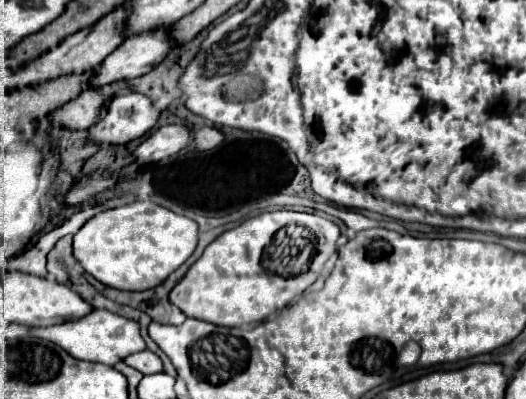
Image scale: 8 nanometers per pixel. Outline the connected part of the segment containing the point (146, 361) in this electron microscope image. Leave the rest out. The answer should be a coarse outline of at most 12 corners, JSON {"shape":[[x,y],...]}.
{"shape":[[150,350],[132,354],[124,362],[142,374],[162,372],[162,360]]}

